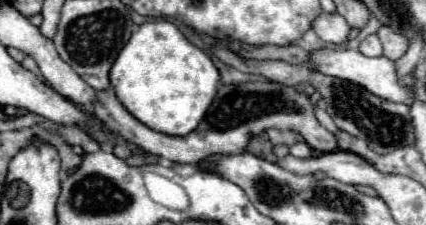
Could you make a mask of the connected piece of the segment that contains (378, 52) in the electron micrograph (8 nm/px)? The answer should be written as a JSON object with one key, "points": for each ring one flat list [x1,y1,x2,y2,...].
{"points":[[378,34,368,36,368,38,360,44,358,50,360,50,364,56,382,56,382,42,380,42]]}

